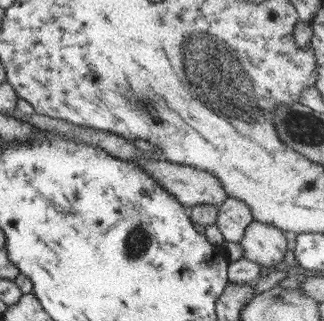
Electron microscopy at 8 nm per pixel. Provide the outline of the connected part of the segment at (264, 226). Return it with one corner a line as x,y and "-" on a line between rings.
254,219
246,227
240,244
244,251
242,257
255,261
263,270
284,265
287,240
278,227

